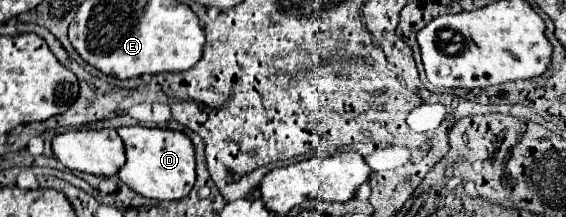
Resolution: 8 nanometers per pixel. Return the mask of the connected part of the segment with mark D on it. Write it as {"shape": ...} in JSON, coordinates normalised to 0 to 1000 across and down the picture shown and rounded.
{"shape":[[[249,576],[210,585],[207,613],[221,659],[224,714],[224,742],[207,806],[228,871],[277,926],[313,926],[334,899],[345,843],[345,696],[327,613],[281,585],[263,594]]]}

